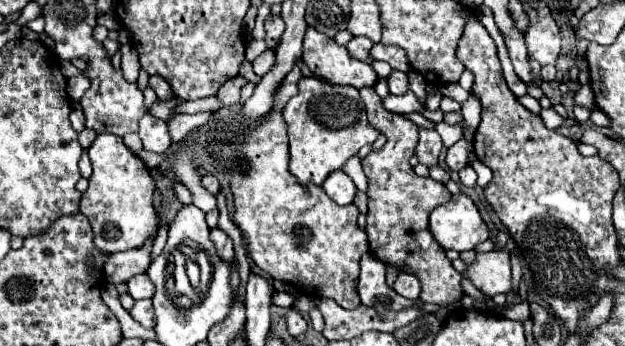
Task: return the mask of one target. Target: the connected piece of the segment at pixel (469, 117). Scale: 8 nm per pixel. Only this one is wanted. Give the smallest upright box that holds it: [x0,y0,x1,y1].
[461,92,481,142]

